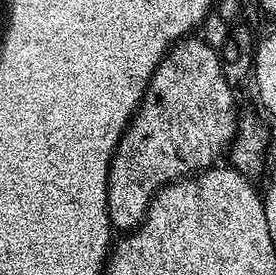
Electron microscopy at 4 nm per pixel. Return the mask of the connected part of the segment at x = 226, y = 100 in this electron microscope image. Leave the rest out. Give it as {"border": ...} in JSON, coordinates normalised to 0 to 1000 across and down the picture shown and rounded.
{"border":[[[688,131],[663,138],[612,178],[609,196],[598,200],[598,215],[576,229],[547,276],[547,291],[533,305],[525,356],[511,367],[511,382],[500,385],[496,411],[486,415],[482,433],[467,444],[467,458],[446,480],[446,495],[424,527],[424,556],[413,560],[402,596],[395,600],[388,742],[395,745],[395,815],[413,840],[478,844],[493,836],[504,811],[525,796],[525,775],[540,767],[540,731],[558,720],[572,691],[591,687],[594,676],[641,658],[649,647],[696,640],[725,622],[761,615],[761,607],[797,578],[786,571],[793,571],[797,560],[804,571],[804,564],[826,549],[830,535],[844,527],[844,498],[859,491],[859,447],[866,440],[866,415],[844,404],[844,342],[851,342],[848,316],[833,313],[830,295],[808,276],[793,182],[779,171],[757,171],[732,135]]]}

